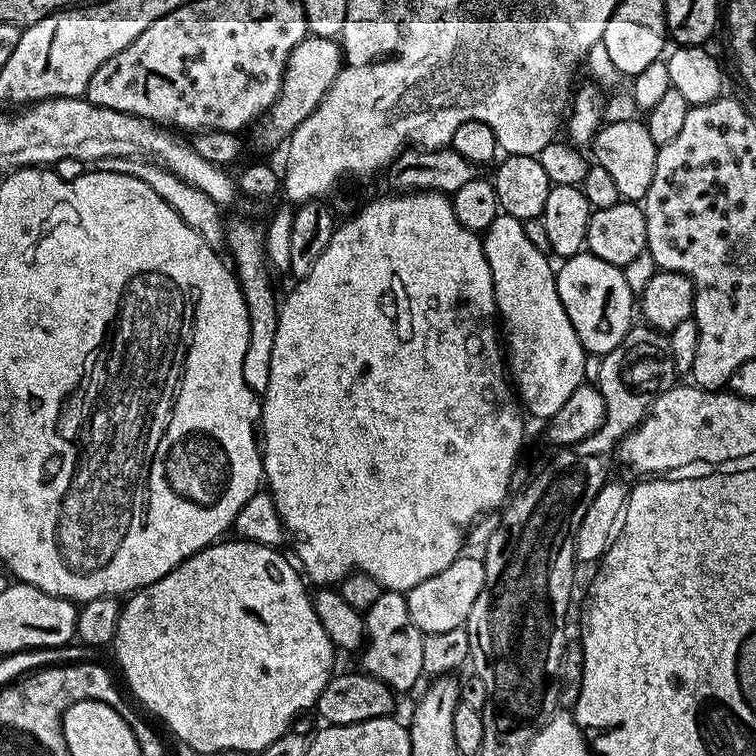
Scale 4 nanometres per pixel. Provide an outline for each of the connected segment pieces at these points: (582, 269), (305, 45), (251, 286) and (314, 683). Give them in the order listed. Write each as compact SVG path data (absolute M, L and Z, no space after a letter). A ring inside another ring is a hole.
M581 250L576 256L569 256L556 272L558 298L562 298L562 306L566 314L573 318L579 316L604 316L604 352L614 350L626 338L626 334L634 326L634 293L624 276L624 269L610 262L602 262L592 252Z
M311 34L305 36L304 40L294 48L286 62L282 90L278 94L278 98L251 129L257 146L272 148L275 144L282 143L283 140L285 143L291 137L292 131L302 122L306 122L306 118L310 118L310 114L314 114L318 102L322 102L322 98L326 98L326 90L330 90L334 78L338 78L341 67L342 48L335 39Z
M236 222L227 227L226 248L229 248L234 272L243 291L243 300L246 302L250 334L246 346L246 358L242 358L242 378L246 378L246 386L257 394L263 394L266 386L270 386L270 354L274 354L274 334L278 330L278 296L270 276L266 253L264 252L264 235L261 227L256 228L248 222Z
M224 538L208 545L207 548L183 560L174 570L170 570L170 574L158 578L158 582L131 593L123 601L120 610L114 649L116 648L116 660L124 671L124 680L128 683L127 691L132 691L177 736L175 739L179 743L188 744L198 754L223 754L226 750L238 750L242 754L259 754L262 749L279 740L291 729L288 727L299 712L304 712L307 708L309 711L315 705L318 694L322 694L326 682L334 674L334 649L326 630L322 630L322 622L318 622L318 614L314 614L312 596L304 589L306 580L298 571L297 565L291 559L288 561L283 556L283 551L267 548L249 540L228 539Z

